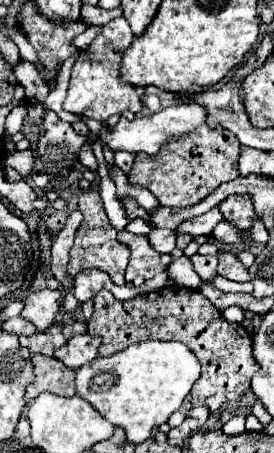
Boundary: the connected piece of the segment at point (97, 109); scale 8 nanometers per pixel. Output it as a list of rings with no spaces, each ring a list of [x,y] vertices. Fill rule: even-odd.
[[[124,17],[112,19],[102,27],[102,33],[90,43],[88,49],[84,49],[74,63],[72,77],[70,77],[70,87],[68,95],[64,101],[64,109],[70,113],[86,115],[96,121],[106,121],[108,117],[122,113],[122,111],[132,111],[140,113],[142,111],[142,101],[136,93],[136,87],[130,83],[124,83],[120,79],[120,63],[124,51],[130,47],[134,35],[130,31],[130,25]]]

